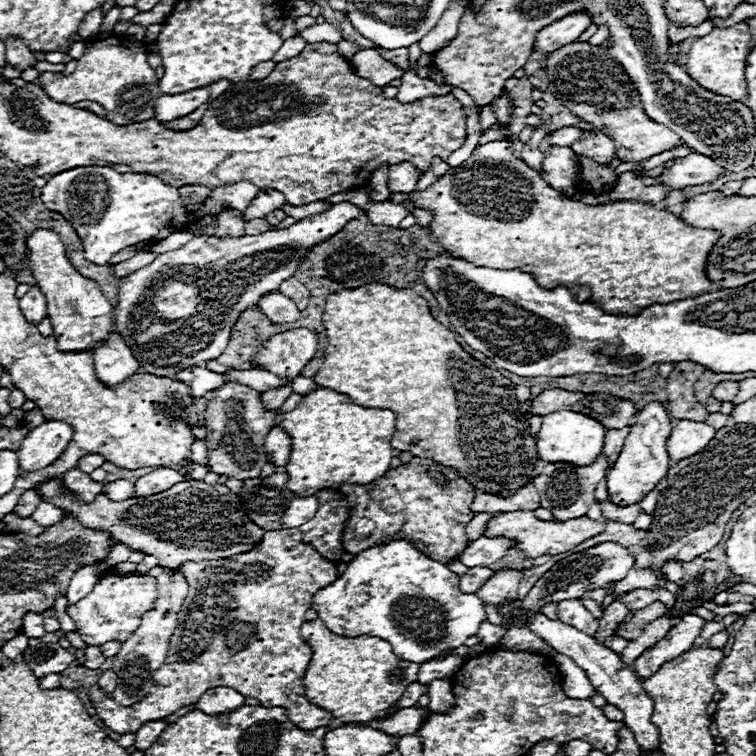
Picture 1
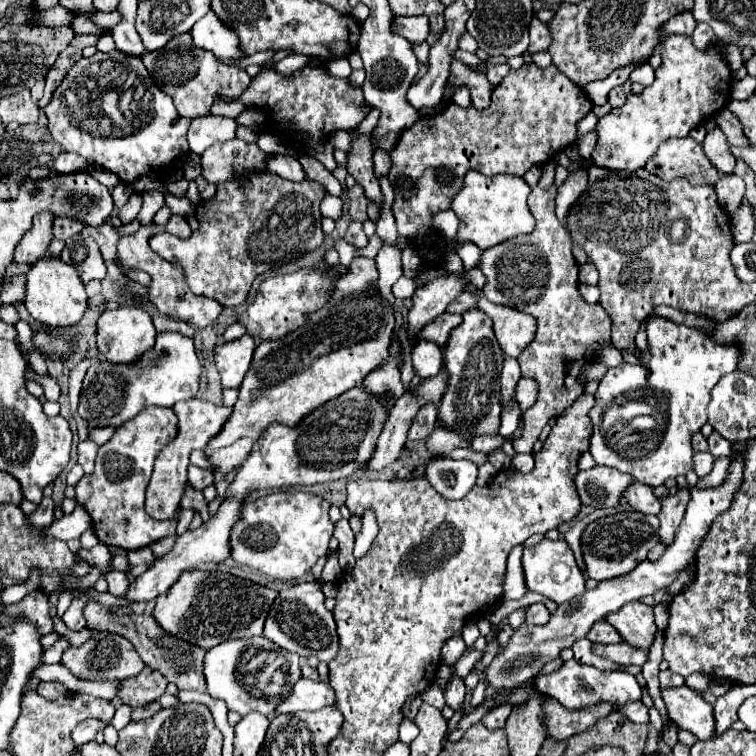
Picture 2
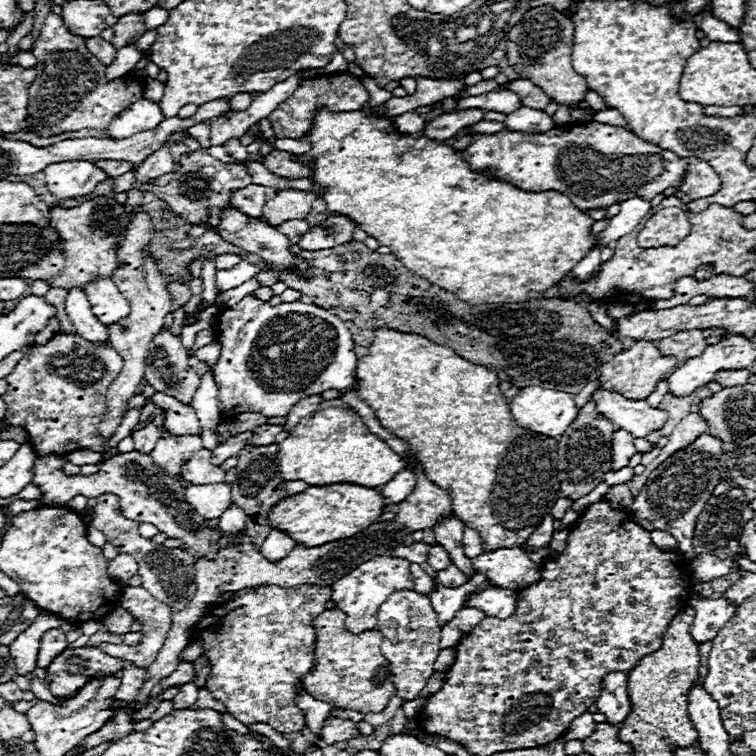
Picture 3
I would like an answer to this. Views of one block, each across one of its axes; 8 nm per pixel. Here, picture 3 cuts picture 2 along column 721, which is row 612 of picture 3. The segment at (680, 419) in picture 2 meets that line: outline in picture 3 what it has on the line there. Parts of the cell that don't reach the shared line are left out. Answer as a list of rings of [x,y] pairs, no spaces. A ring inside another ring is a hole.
[[[374,556],[368,562],[362,562],[358,568],[354,568],[344,578],[336,580],[332,584],[332,602],[338,610],[342,610],[346,616],[346,630],[348,632],[366,632],[376,630],[378,626],[378,608],[386,602],[386,596],[390,592],[402,590],[402,588],[414,588],[412,574],[410,574],[410,562],[406,558],[392,558],[392,556]]]

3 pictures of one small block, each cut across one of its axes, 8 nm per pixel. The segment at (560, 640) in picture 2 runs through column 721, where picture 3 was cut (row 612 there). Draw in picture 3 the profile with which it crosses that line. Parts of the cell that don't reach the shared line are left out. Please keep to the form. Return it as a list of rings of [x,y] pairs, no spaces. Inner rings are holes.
[[[490,588],[470,598],[472,608],[480,608],[486,612],[486,616],[506,620],[514,614],[516,608],[516,592],[514,590],[502,590],[502,588]]]

